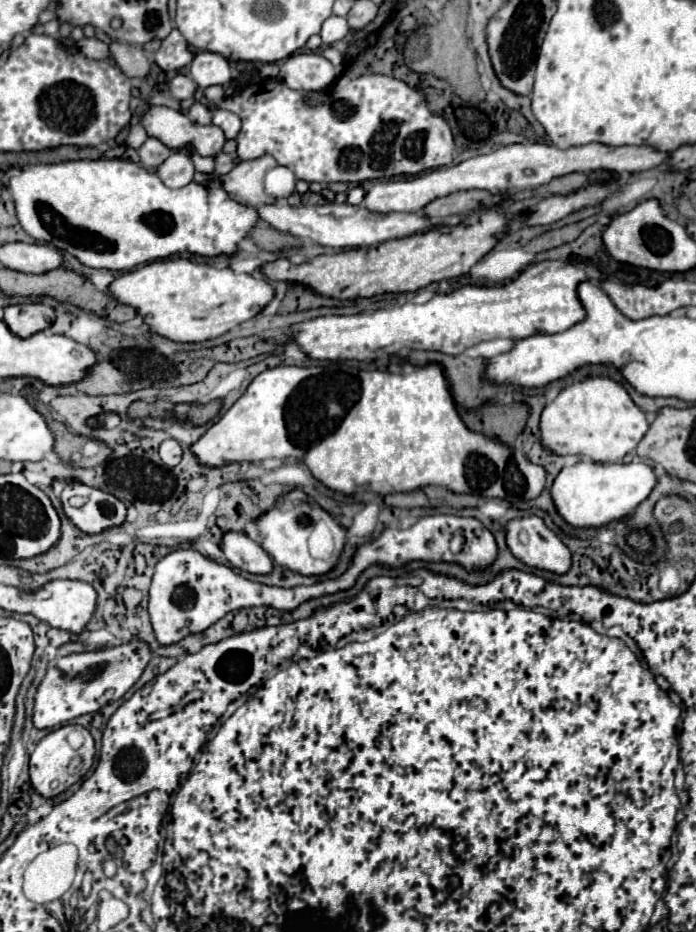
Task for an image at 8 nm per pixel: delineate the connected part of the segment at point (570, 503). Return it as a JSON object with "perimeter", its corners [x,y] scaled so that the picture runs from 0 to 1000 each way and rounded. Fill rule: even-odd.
{"perimeter":[[[849,492],[829,495],[820,501],[809,501],[800,510],[792,533],[800,550],[829,568],[869,565],[881,559],[901,557],[915,542],[935,529],[944,512],[938,503],[921,495],[909,497],[855,497]]]}

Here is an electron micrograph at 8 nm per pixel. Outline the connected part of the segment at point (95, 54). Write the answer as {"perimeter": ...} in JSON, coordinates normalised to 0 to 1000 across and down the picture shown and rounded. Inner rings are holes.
{"perimeter":[[[119,42],[116,46],[116,57],[128,63],[159,63],[159,57],[157,57],[157,48],[148,46],[145,42]]]}

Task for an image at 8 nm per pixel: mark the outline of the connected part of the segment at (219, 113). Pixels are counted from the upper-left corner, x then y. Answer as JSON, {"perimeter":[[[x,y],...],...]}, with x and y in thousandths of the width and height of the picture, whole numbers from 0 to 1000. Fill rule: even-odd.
{"perimeter":[[[312,117],[312,119],[306,120],[306,134],[318,136],[326,149],[338,149],[343,138],[346,138],[346,128],[338,121],[332,121],[332,119]]]}

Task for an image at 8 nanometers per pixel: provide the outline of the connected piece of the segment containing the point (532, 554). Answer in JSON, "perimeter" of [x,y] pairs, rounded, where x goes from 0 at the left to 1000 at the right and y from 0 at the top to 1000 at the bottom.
{"perimeter":[[[769,553],[731,559],[728,585],[734,593],[757,608],[783,611],[800,617],[820,611],[820,591]]]}

